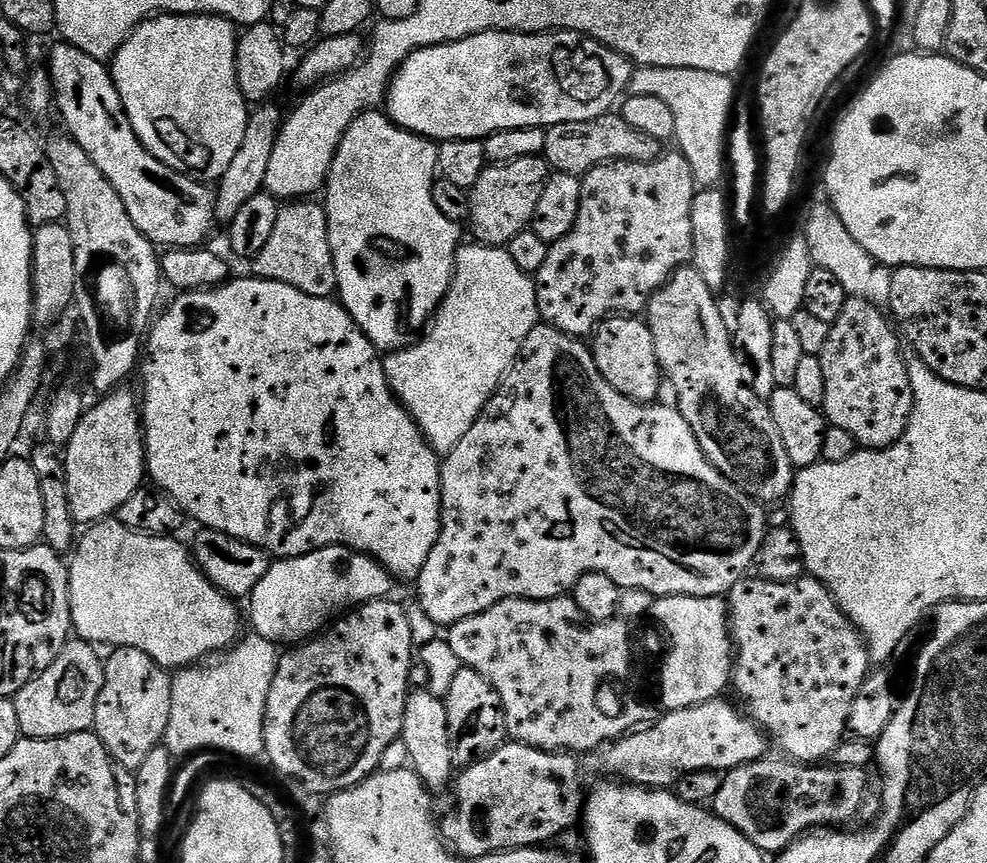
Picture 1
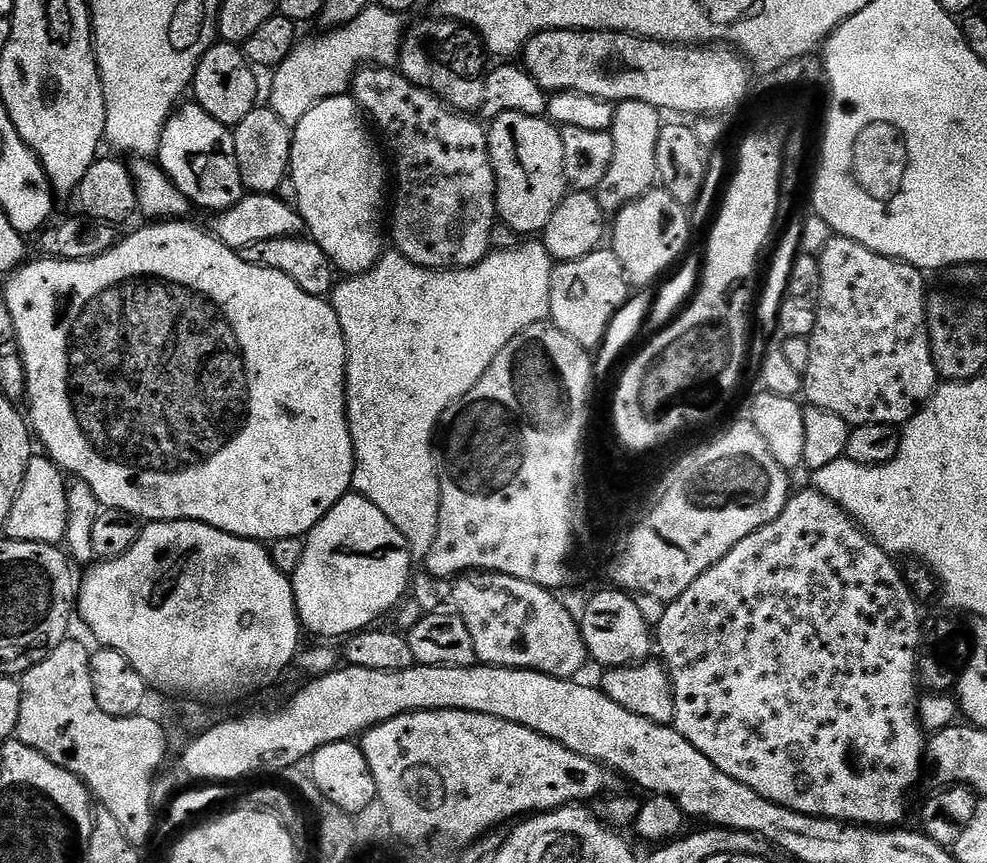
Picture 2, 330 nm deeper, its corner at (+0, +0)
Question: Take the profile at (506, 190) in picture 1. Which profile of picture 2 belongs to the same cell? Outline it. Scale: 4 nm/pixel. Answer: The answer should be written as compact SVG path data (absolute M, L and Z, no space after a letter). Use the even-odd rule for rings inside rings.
M507 112L497 120L491 121L487 133L488 157L492 160L492 169L496 175L496 215L499 223L505 224L519 234L543 233L546 222L550 222L550 214L558 210L558 206L569 191L568 183L564 181L560 128L544 116Z

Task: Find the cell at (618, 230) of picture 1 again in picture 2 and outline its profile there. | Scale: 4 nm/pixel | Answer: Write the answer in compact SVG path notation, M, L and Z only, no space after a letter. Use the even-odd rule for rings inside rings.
M637 100L619 101L615 109L614 122L610 129L614 142L614 158L610 162L610 170L606 170L606 178L602 178L602 182L598 182L594 190L598 206L602 206L605 214L615 214L630 201L652 191L658 180L656 150L662 127L661 109L650 106L650 102Z

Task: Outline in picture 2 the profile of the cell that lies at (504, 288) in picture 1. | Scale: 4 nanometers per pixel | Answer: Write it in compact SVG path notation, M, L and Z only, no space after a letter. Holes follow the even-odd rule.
M542 242L536 244L521 243L512 249L489 251L482 262L478 262L473 268L458 268L455 270L433 270L423 268L414 262L410 262L398 251L388 250L380 257L380 261L370 270L359 274L349 275L344 281L337 283L330 293L330 303L336 311L338 322L342 326L342 334L346 342L346 374L344 375L344 397L346 398L346 410L348 411L348 429L352 439L352 449L356 455L356 469L352 475L352 488L359 495L365 496L394 526L410 541L413 553L426 554L438 534L438 514L440 513L440 473L438 460L432 457L432 431L440 420L440 415L448 407L455 405L466 395L475 384L480 381L482 374L494 362L494 358L526 326L543 324L552 316L550 310L550 290L552 289L552 270L554 261L546 246Z

